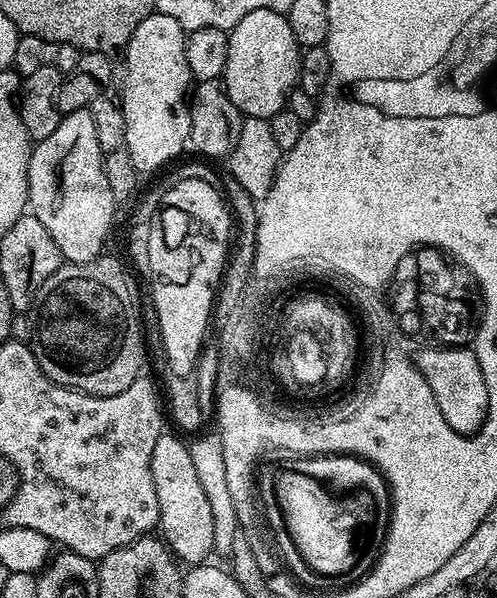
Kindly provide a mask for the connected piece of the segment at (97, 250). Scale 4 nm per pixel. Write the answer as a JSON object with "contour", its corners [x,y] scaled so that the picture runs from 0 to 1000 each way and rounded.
{"contour":[[[175,182],[127,194],[117,216],[109,216],[101,229],[78,234],[64,247],[56,278],[60,353],[76,363],[76,370],[85,370],[85,376],[93,376],[93,390],[109,396],[109,410],[117,410],[123,428],[135,438],[189,436],[211,418],[209,405],[217,400],[237,334],[225,328],[221,309],[213,304],[209,266],[211,258],[197,242],[197,222],[189,217],[189,196],[181,196]]]}

